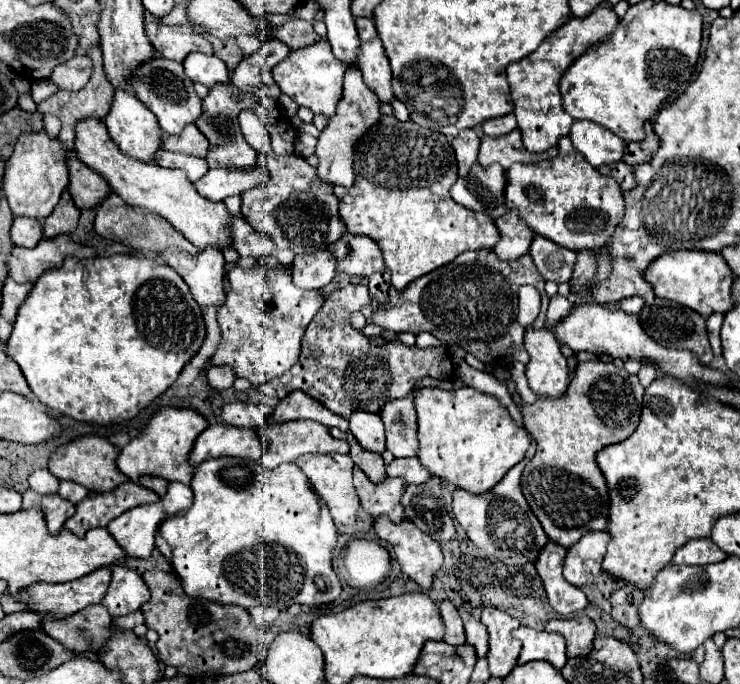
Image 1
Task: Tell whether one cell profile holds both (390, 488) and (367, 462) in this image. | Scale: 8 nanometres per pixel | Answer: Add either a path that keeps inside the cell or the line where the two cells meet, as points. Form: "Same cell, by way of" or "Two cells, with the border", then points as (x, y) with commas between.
Two cells, with the border (355, 467), (360, 468), (360, 470), (362, 470), (362, 472), (366, 474), (370, 482), (384, 482), (384, 480), (386, 480), (387, 477)

